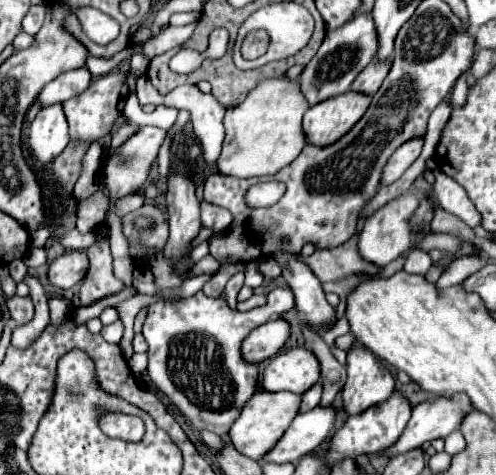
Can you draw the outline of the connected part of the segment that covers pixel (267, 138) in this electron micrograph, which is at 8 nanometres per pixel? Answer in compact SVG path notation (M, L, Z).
M262 79L248 91L246 99L238 107L226 111L226 139L216 161L218 173L232 177L262 177L276 175L282 167L290 165L306 147L302 117L308 107L310 105L298 87L298 79Z

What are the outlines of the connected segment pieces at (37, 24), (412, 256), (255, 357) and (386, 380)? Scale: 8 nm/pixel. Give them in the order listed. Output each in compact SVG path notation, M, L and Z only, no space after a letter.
M32 5L30 11L26 13L24 21L22 21L22 29L28 35L36 35L44 23L44 15L46 15L46 7L44 5Z
M415 248L408 255L403 270L407 273L424 275L431 266L432 261L428 253Z
M276 317L260 327L256 327L242 343L242 355L250 363L262 363L274 357L290 337L290 325L282 317Z
M356 347L348 351L348 379L342 389L344 409L348 415L362 413L390 397L396 379L392 371L368 349Z

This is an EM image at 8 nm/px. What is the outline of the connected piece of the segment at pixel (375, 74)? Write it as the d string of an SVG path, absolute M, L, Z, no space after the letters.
M392 59L372 61L372 63L354 79L352 89L354 89L354 91L368 93L368 95L374 95L374 93L378 91L378 87L384 83L386 73L390 71L390 65L392 65Z

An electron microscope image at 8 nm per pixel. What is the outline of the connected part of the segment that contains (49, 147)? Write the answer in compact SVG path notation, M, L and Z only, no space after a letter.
M62 103L44 107L32 121L28 137L30 137L28 143L38 161L48 163L48 161L56 159L70 143Z

